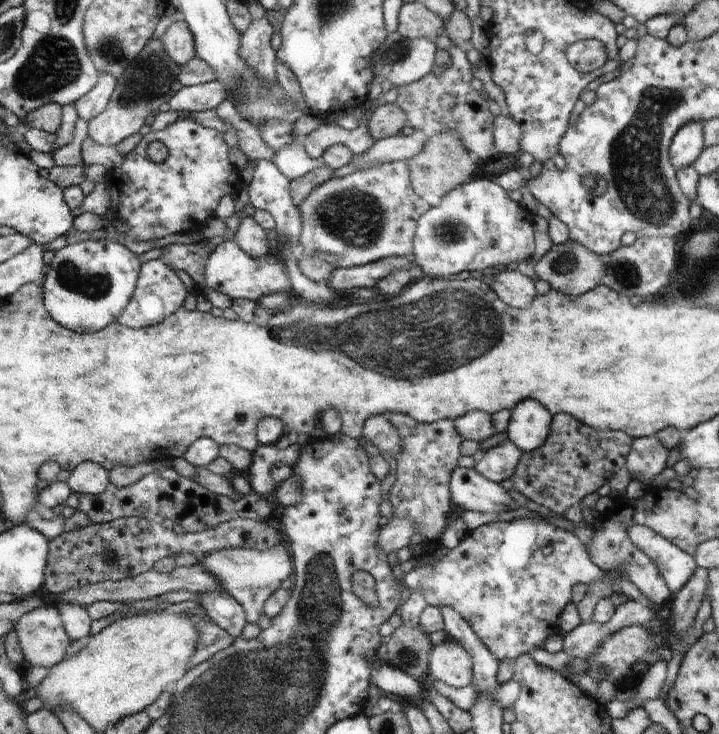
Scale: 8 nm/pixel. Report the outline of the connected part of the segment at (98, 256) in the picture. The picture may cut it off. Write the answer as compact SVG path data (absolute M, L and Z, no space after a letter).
M110 239L68 244L55 253L43 291L51 315L74 332L93 333L116 322L131 299L142 265L138 255Z

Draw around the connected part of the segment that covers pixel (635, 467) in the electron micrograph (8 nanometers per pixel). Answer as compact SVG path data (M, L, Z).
M638 437L632 441L630 454L626 457L626 467L642 478L654 479L662 470L667 468L666 458L670 451L656 438Z

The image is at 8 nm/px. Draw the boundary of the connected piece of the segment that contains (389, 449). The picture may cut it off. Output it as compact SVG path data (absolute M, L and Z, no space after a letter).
M370 415L363 428L363 436L378 448L382 456L392 454L397 461L397 456L402 448L402 440L386 416Z

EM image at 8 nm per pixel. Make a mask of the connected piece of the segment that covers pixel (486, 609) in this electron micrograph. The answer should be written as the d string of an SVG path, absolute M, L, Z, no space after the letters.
M520 517L488 523L469 531L458 546L448 549L448 554L440 562L430 564L429 561L413 568L404 575L403 582L411 593L420 593L428 605L444 603L459 612L479 636L480 642L500 662L504 658L516 660L536 648L544 648L544 642L552 636L552 630L558 624L560 612L572 601L572 586L579 582L589 585L599 583L606 576L592 562L587 548L574 534L560 527L554 528L544 519Z

